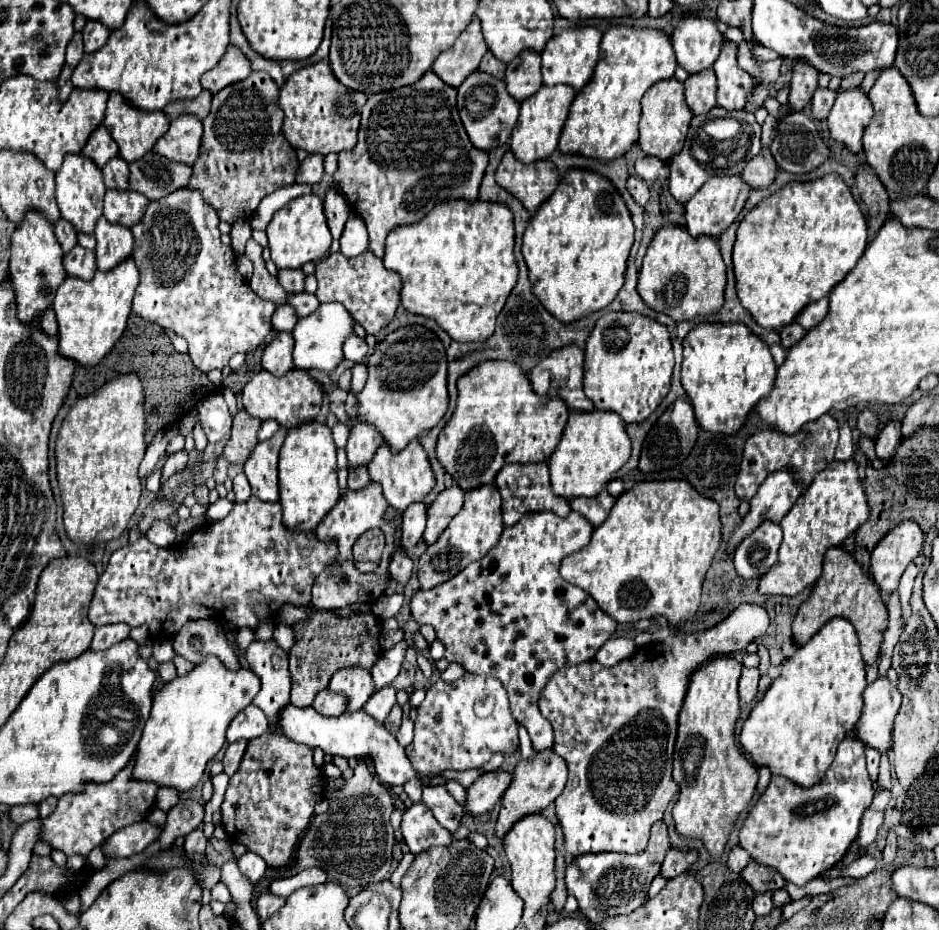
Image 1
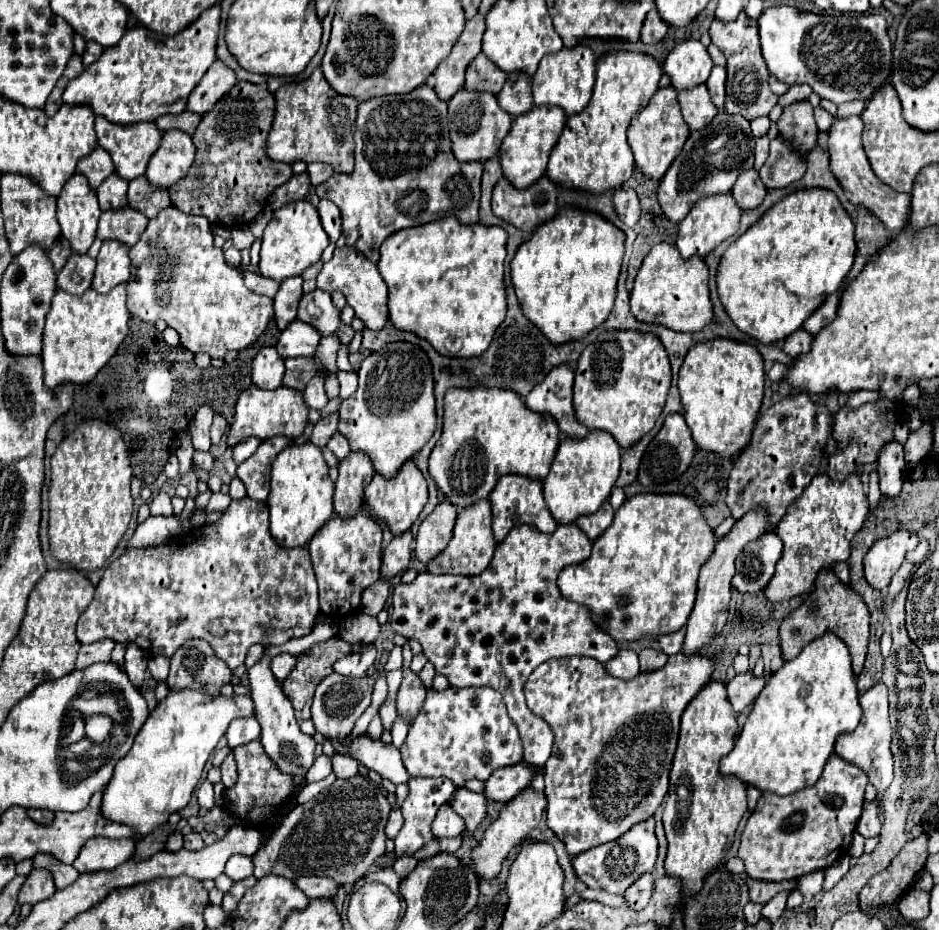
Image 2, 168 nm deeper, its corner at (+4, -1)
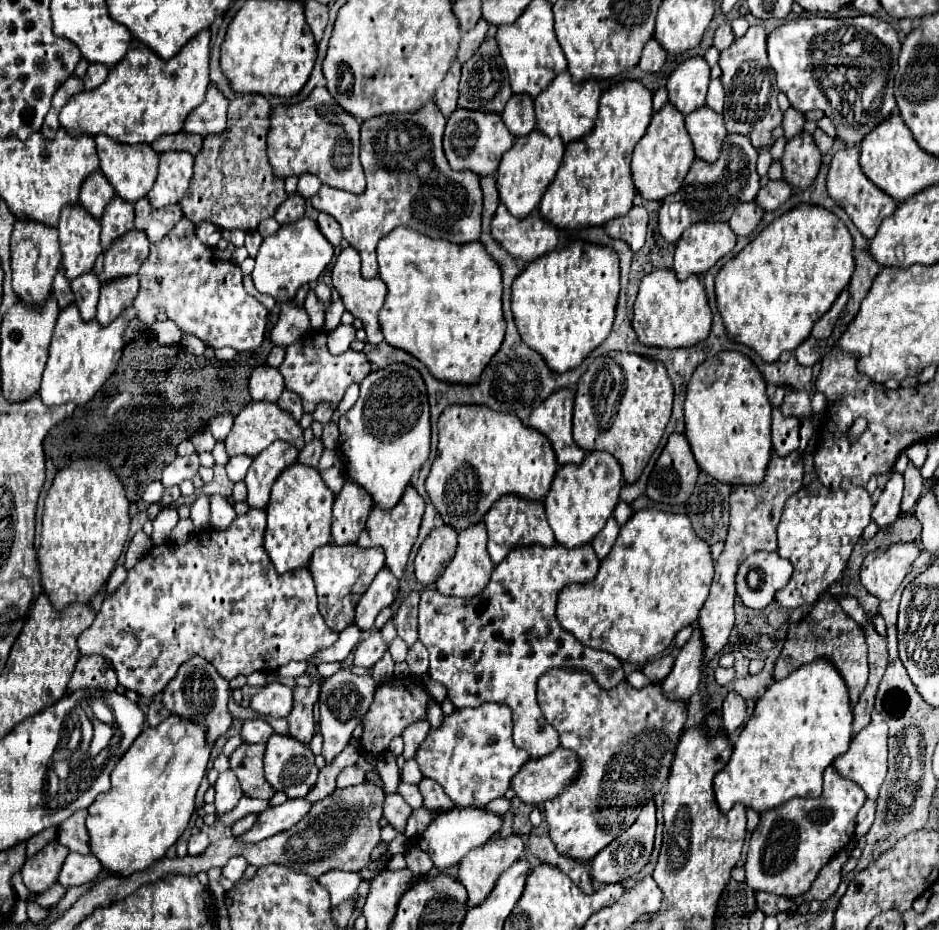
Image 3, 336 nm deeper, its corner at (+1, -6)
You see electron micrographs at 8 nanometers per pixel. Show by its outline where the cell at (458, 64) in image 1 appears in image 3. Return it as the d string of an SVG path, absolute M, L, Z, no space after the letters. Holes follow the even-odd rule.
M455 61L445 79L441 81L441 85L437 87L437 93L433 97L433 101L437 103L437 107L441 109L441 113L445 117L449 117L455 109L457 109L457 85L459 85L459 77L461 77L461 63Z

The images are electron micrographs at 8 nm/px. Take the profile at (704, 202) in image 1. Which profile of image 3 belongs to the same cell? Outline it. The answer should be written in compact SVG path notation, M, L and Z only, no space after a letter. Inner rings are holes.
M695 223L677 243L675 277L685 281L689 275L703 275L735 247L735 241L727 223Z

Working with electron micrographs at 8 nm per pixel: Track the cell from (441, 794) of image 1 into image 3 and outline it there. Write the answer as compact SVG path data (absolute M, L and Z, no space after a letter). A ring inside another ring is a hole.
M455 807L447 813L439 813L429 827L419 837L419 847L431 857L433 865L443 871L447 867L457 865L463 855L467 855L471 849L485 845L503 825L503 817L499 813L487 811L487 809L473 809L473 807Z

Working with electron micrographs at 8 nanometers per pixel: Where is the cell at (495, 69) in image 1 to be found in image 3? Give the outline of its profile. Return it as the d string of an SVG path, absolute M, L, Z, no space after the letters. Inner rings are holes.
M489 35L489 37L483 39L481 47L473 53L473 57L467 63L463 63L457 105L463 107L463 109L473 109L473 111L501 113L511 95L513 93L511 93L511 87L509 87L509 75L507 75L503 59L501 59L499 45L497 45L495 37Z

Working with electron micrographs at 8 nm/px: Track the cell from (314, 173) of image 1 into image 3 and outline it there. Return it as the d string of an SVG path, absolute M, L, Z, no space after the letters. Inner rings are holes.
M289 195L285 199L285 203L277 209L275 219L279 225L291 225L303 217L303 211L305 211L305 199L301 199L297 195Z

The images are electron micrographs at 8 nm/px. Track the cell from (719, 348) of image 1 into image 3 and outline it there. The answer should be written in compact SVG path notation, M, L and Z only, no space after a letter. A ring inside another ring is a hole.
M723 351L713 361L697 367L685 397L685 437L697 465L709 477L733 487L759 485L763 481L767 463L771 459L771 403L767 399L763 375L757 371L751 359L735 351Z

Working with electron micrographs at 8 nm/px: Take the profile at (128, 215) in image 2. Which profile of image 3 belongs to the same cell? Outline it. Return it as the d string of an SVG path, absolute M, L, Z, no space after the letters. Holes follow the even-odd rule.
M129 231L109 251L105 251L105 271L99 275L101 283L137 275L141 263L149 257L149 241L143 231Z

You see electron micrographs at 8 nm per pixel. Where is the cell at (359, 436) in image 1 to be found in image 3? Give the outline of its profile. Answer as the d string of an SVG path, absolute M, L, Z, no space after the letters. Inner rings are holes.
M345 481L341 493L333 503L333 543L349 545L357 543L357 535L363 531L365 521L373 509L373 499L355 483Z

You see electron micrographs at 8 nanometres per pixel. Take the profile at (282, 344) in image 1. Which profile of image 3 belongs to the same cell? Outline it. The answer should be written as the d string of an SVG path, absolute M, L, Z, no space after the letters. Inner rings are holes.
M257 367L251 373L249 379L249 393L253 397L253 401L269 401L275 403L279 399L279 395L283 393L285 385L281 383L281 373L275 367Z

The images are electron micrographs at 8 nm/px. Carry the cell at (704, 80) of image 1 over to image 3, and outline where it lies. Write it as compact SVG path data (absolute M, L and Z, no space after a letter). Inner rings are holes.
M701 107L701 111L693 111L693 115L685 117L685 127L691 135L697 159L705 163L715 163L719 159L723 139L727 137L721 115L709 111L709 107Z

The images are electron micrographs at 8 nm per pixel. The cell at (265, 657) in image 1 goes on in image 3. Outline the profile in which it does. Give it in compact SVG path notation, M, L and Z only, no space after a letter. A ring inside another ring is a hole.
M275 733L265 751L265 779L289 799L305 797L317 783L319 769L309 745Z

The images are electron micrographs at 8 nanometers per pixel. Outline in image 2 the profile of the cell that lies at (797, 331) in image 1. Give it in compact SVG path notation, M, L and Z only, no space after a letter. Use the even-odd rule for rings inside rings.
M800 328L784 340L784 352L790 354L792 358L796 358L798 354L804 354L806 350L810 350L810 342L812 342L812 334L806 332L804 328Z

